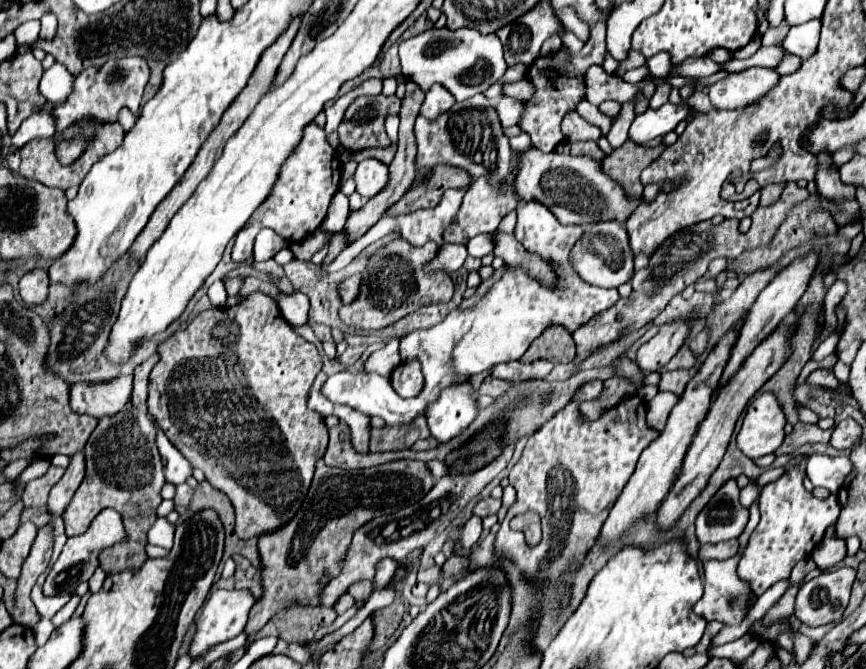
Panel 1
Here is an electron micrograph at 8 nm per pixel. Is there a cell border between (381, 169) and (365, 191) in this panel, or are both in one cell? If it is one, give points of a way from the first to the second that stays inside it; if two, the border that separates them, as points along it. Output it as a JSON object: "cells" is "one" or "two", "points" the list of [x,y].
{"cells":"one","points":[[372,184]]}

